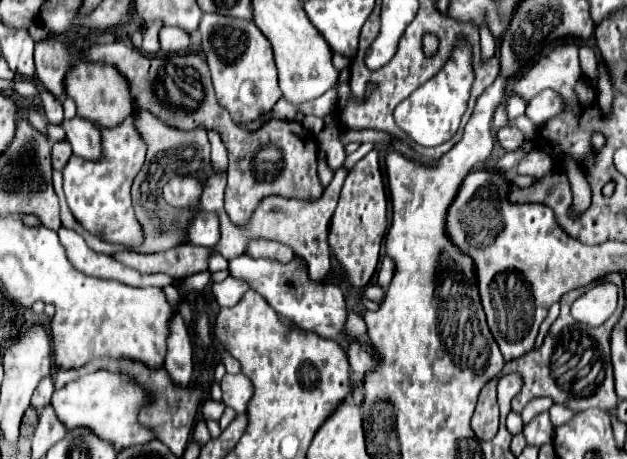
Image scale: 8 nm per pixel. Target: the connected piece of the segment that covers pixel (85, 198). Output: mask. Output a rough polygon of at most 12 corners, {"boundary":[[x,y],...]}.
{"boundary":[[132,116],[102,130],[104,158],[72,156],[74,218],[112,244],[142,242],[130,188],[146,157]]}

